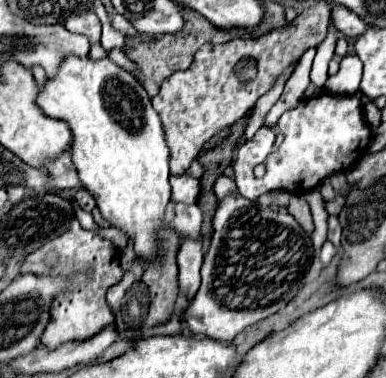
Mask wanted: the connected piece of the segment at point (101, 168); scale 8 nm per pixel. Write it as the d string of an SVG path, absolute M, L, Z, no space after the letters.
M66 58L58 70L58 74L54 78L50 78L42 88L40 88L40 96L38 96L38 106L42 108L42 112L50 118L60 118L60 120L66 120L72 128L72 134L74 134L74 142L72 142L72 162L80 174L80 182L82 186L94 196L96 200L96 206L100 208L100 214L102 218L106 218L110 222L110 226L122 230L134 244L134 250L138 254L138 258L142 260L160 260L162 252L160 252L160 232L166 228L166 222L164 222L164 212L166 212L166 206L170 202L170 196L172 196L172 188L170 188L170 172L168 172L168 146L164 142L164 132L162 132L162 124L160 124L160 118L158 118L158 112L152 108L150 104L150 96L146 94L146 90L142 88L142 84L126 70L122 70L120 66L116 66L110 58L104 58L104 60L90 60L90 58Z

